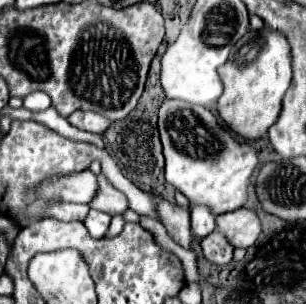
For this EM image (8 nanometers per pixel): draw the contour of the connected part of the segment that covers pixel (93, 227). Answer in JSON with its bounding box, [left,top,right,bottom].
[83,210,111,238]

